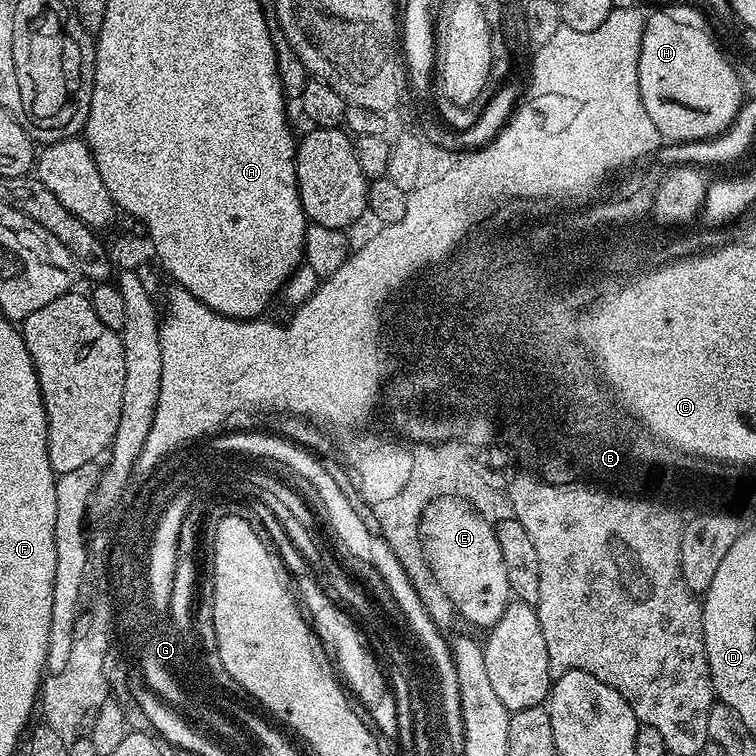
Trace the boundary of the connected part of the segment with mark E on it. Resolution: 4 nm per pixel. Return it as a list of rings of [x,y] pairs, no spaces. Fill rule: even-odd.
[[[455,496],[429,508],[425,523],[428,560],[448,590],[445,599],[456,605],[464,619],[477,624],[481,630],[491,628],[510,603],[506,566],[502,566],[502,550],[498,550],[495,527],[474,507]]]

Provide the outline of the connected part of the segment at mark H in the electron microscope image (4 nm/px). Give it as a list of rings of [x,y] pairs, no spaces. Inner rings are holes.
[[[660,8],[653,16],[649,15],[644,21],[644,33],[642,34],[642,50],[640,51],[640,97],[646,106],[646,114],[650,114],[650,122],[660,132],[661,137],[668,142],[683,142],[685,140],[711,140],[719,132],[724,132],[730,127],[728,116],[736,112],[736,100],[740,100],[740,88],[736,88],[736,76],[732,76],[728,64],[720,60],[725,49],[721,45],[716,45],[716,40],[703,28],[700,23],[704,16],[700,12],[695,12],[692,8]]]

